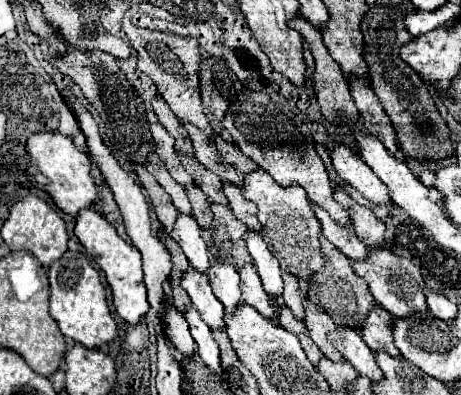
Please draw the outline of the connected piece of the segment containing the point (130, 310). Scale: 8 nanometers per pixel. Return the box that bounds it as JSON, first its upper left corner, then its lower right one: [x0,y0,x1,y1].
[74,208,150,324]

